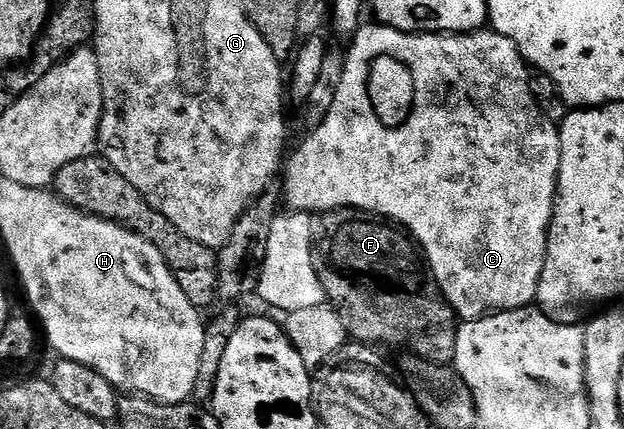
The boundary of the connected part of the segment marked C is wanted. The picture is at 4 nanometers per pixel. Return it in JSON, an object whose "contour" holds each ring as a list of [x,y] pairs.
{"contour":[[[376,24],[377,26],[362,25],[357,30],[355,37],[352,39],[353,47],[349,50],[349,59],[345,62],[345,68],[341,72],[342,82],[339,84],[338,96],[335,104],[331,107],[325,122],[320,127],[314,129],[309,135],[310,138],[292,154],[287,162],[287,170],[289,172],[285,178],[285,198],[289,201],[288,209],[290,211],[309,212],[307,210],[321,210],[320,212],[328,212],[331,210],[368,210],[370,214],[378,215],[386,220],[392,220],[394,223],[400,224],[416,241],[419,243],[427,261],[430,270],[437,278],[437,283],[441,285],[441,291],[445,293],[445,299],[453,305],[453,310],[457,314],[458,319],[472,320],[475,318],[483,318],[486,314],[491,314],[499,310],[520,310],[528,307],[530,303],[537,297],[537,289],[539,288],[539,280],[543,276],[543,268],[545,267],[545,257],[549,251],[551,241],[551,227],[553,224],[553,205],[557,203],[557,177],[559,176],[559,168],[561,167],[561,132],[558,123],[553,122],[541,110],[541,105],[537,102],[537,97],[533,94],[533,78],[531,77],[531,67],[525,61],[525,57],[521,55],[520,46],[515,45],[507,36],[497,33],[492,28],[482,28],[472,31],[468,34],[408,34],[402,30],[396,30],[393,26],[384,24]]]}

